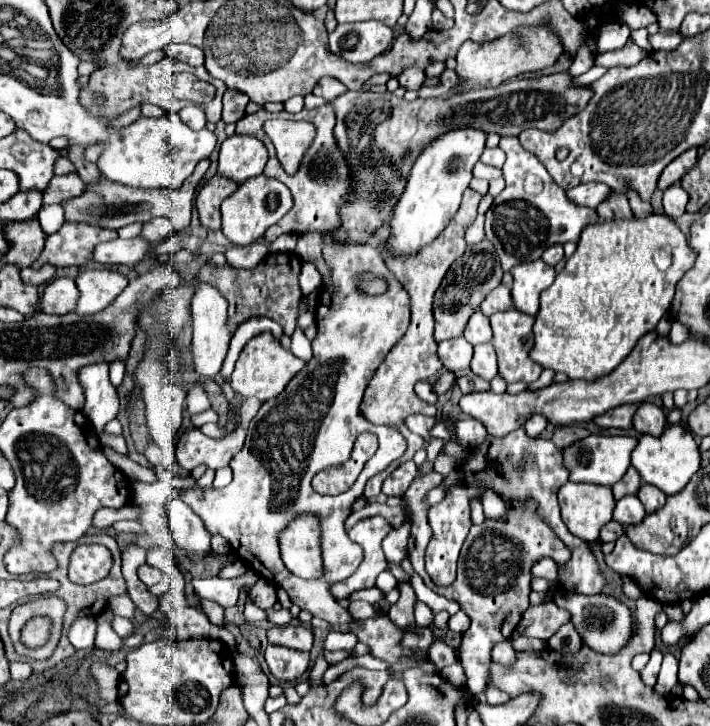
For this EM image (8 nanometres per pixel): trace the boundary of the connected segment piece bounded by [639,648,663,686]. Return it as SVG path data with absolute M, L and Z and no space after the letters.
M655 648L655 650L651 652L651 660L647 662L647 666L645 666L643 670L639 670L639 676L641 676L643 684L655 686L657 674L659 674L659 668L661 668L661 660L663 660L663 654L661 654L661 650Z

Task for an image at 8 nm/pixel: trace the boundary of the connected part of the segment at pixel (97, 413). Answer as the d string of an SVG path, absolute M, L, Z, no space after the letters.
M95 362L83 366L79 370L79 382L87 398L81 412L93 424L93 428L101 432L105 424L117 416L119 410L119 398L109 380L109 362Z

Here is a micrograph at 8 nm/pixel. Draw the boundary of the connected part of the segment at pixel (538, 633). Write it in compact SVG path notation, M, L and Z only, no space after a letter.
M547 602L541 606L529 606L521 616L515 632L547 642L565 622L569 622L569 612L559 608L555 602Z

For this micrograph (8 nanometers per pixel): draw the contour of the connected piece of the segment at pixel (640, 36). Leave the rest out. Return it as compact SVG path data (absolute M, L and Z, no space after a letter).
M645 28L631 32L631 38L633 38L633 42L635 42L641 50L645 50L645 52L653 52L653 46L651 46L651 42L649 42L649 34L647 34Z

